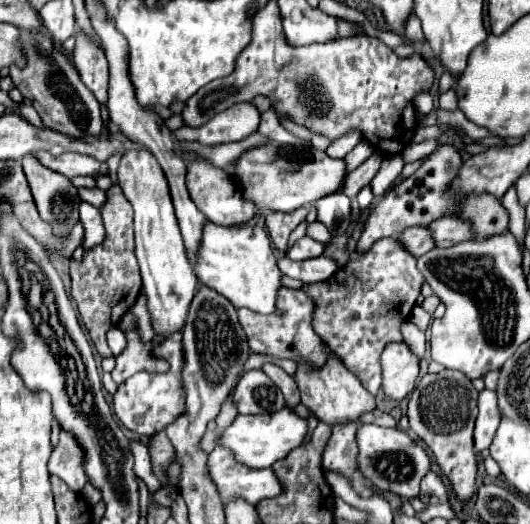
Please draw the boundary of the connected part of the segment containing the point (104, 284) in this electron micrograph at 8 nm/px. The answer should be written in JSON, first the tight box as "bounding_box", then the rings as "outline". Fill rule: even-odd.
{"bounding_box":[70,185,140,359],"outline":[[[112,185],[106,191],[106,201],[104,205],[98,207],[98,211],[102,213],[106,239],[100,245],[94,245],[94,249],[84,251],[84,257],[80,261],[70,259],[70,279],[72,279],[72,299],[78,305],[78,311],[90,333],[90,339],[94,341],[96,351],[100,353],[102,359],[106,359],[114,357],[110,347],[106,345],[106,333],[108,329],[118,325],[120,317],[124,317],[124,313],[138,299],[140,273],[134,257],[134,227],[132,227],[130,201],[126,201],[118,185]]]}

